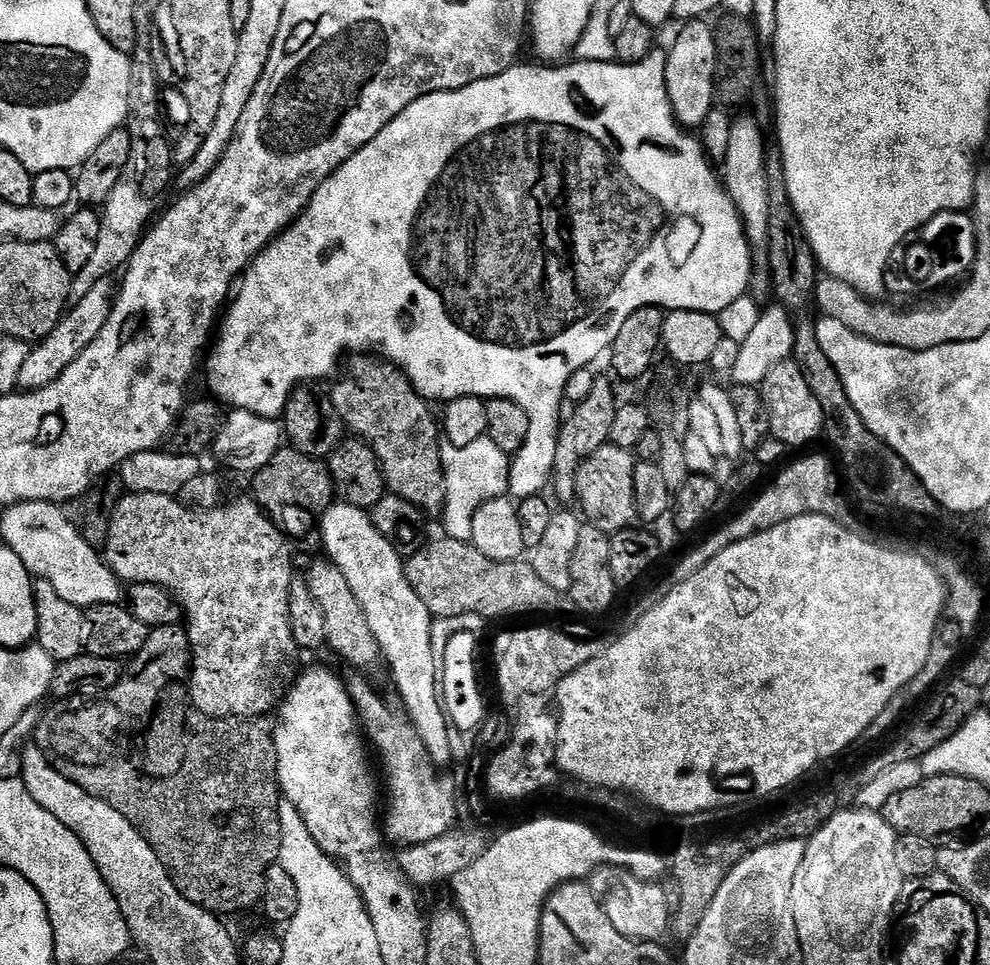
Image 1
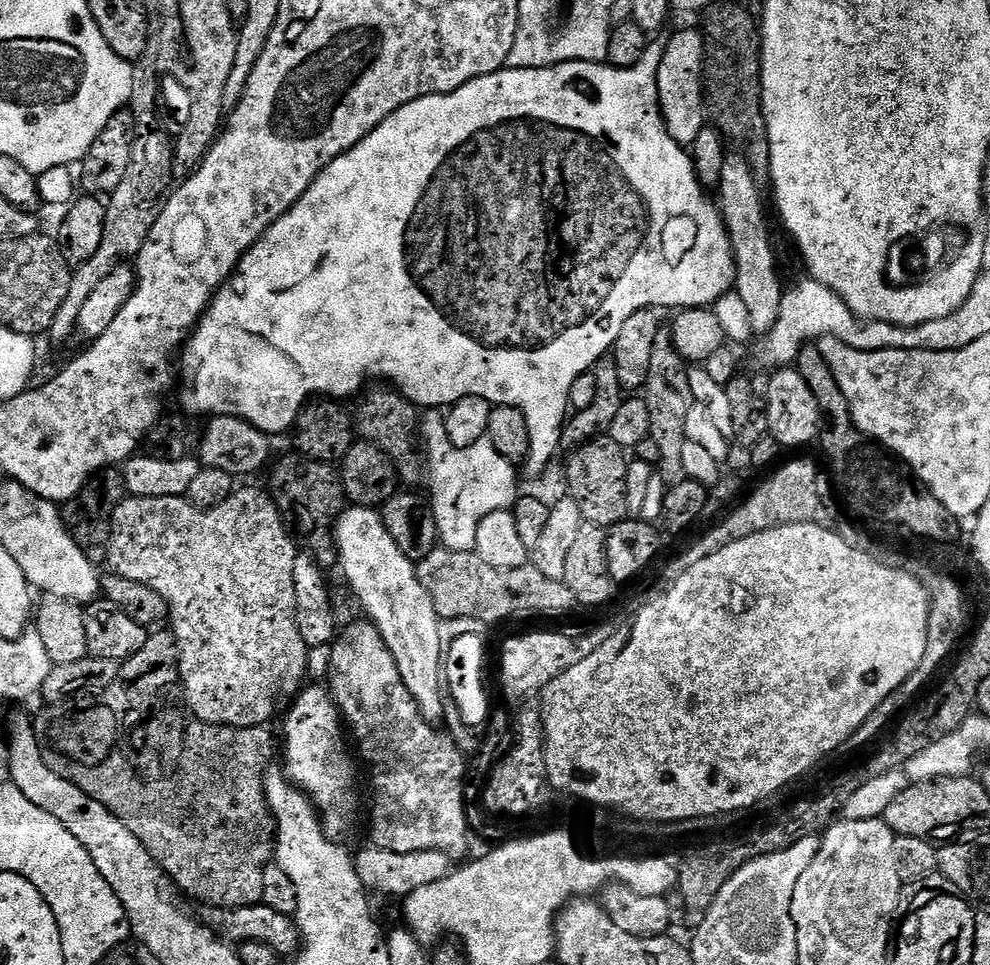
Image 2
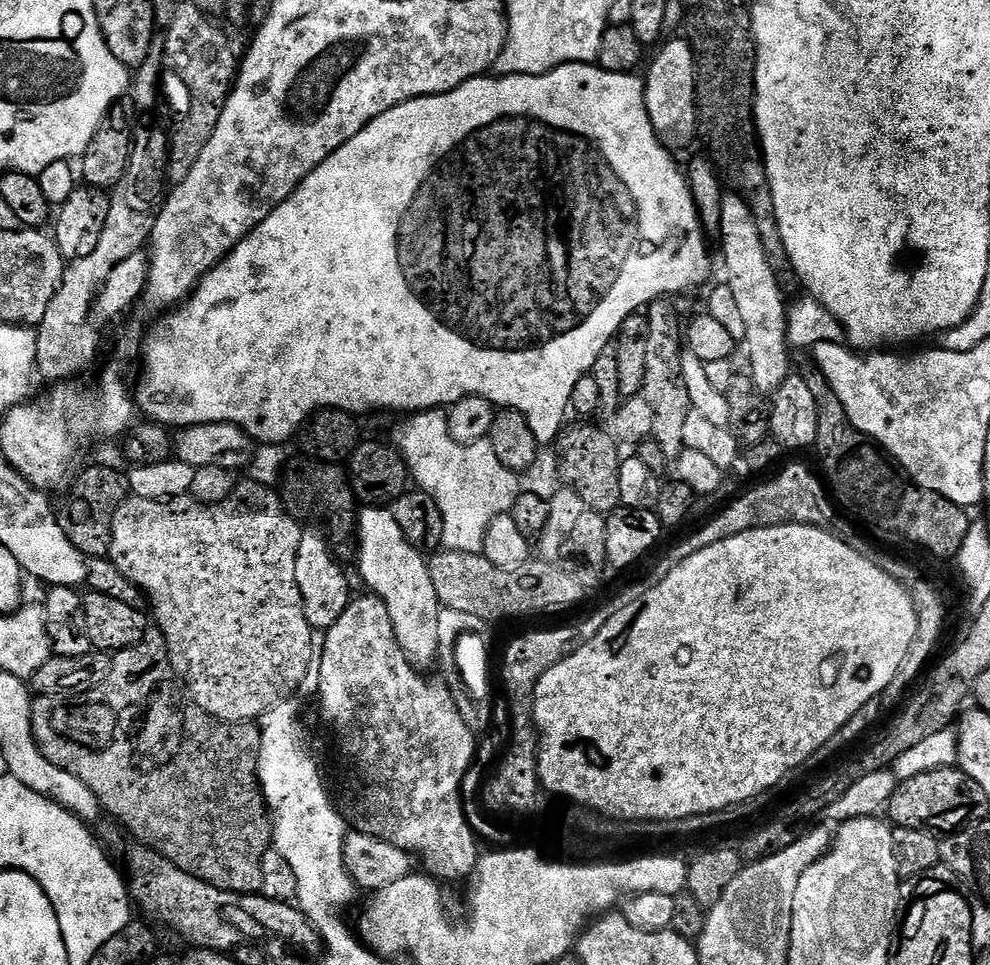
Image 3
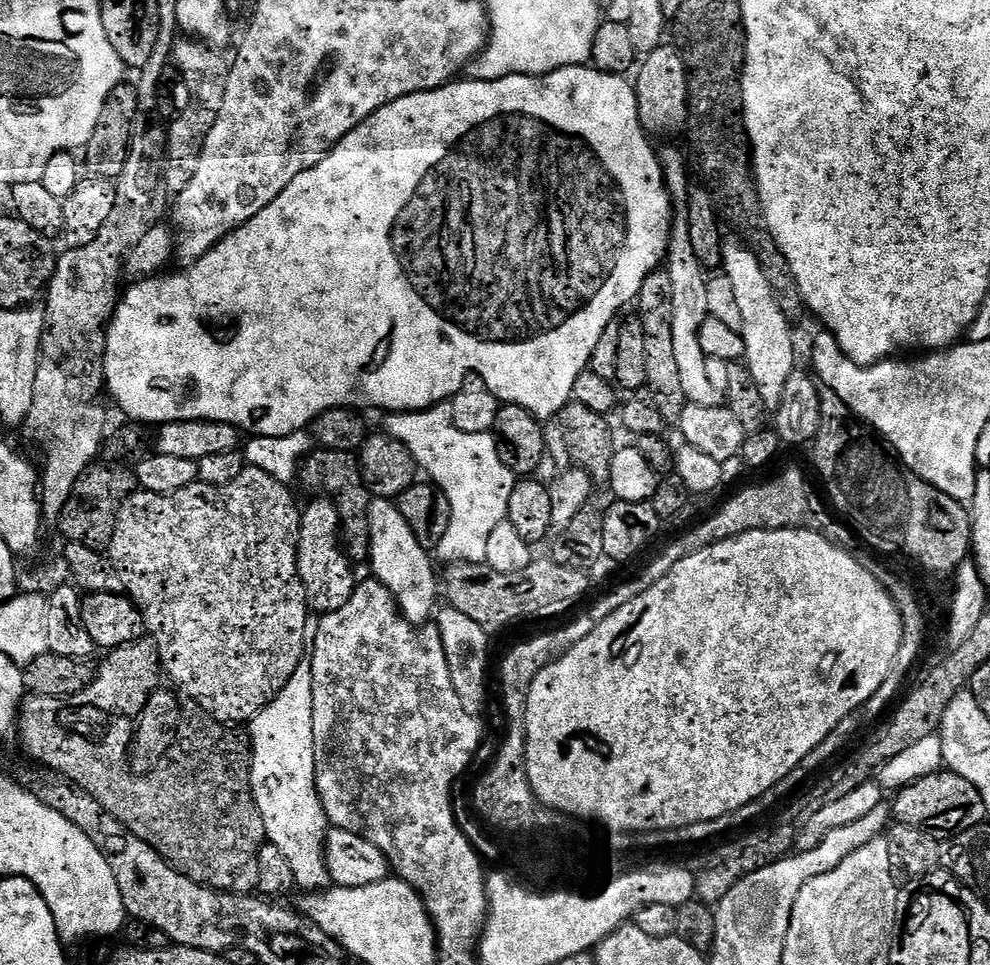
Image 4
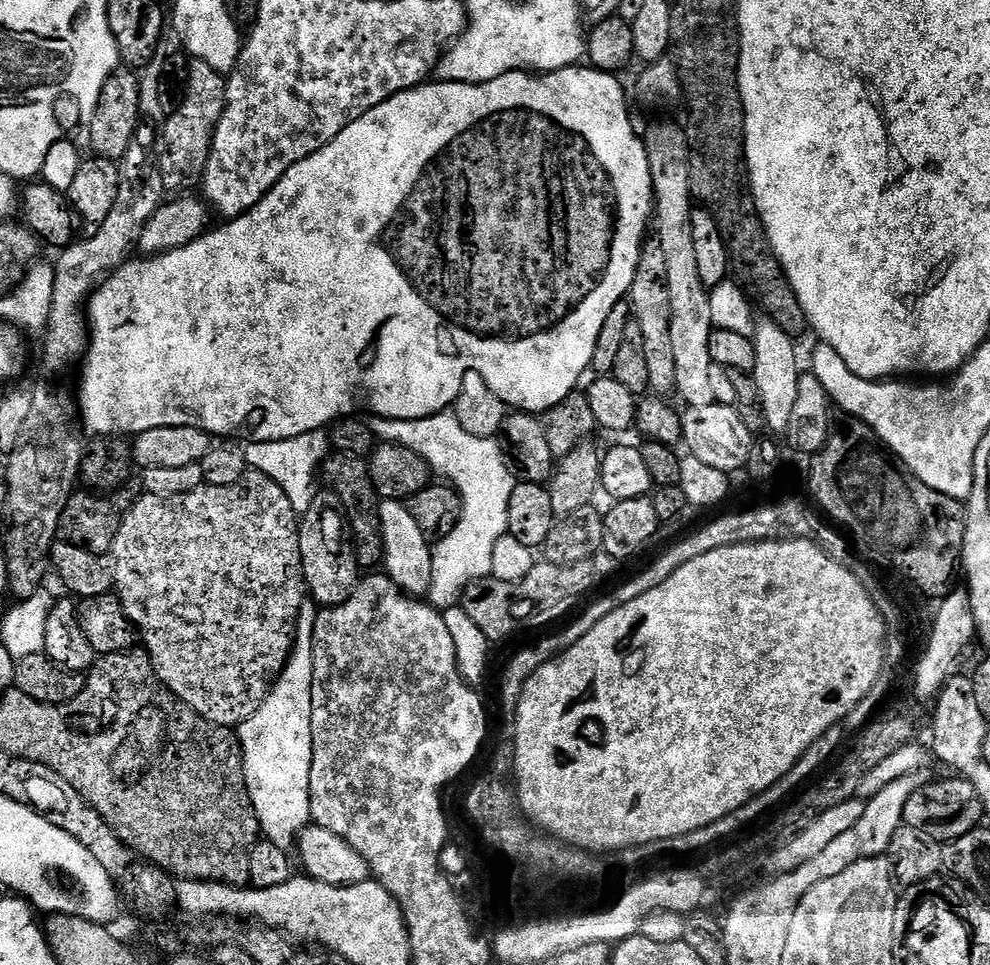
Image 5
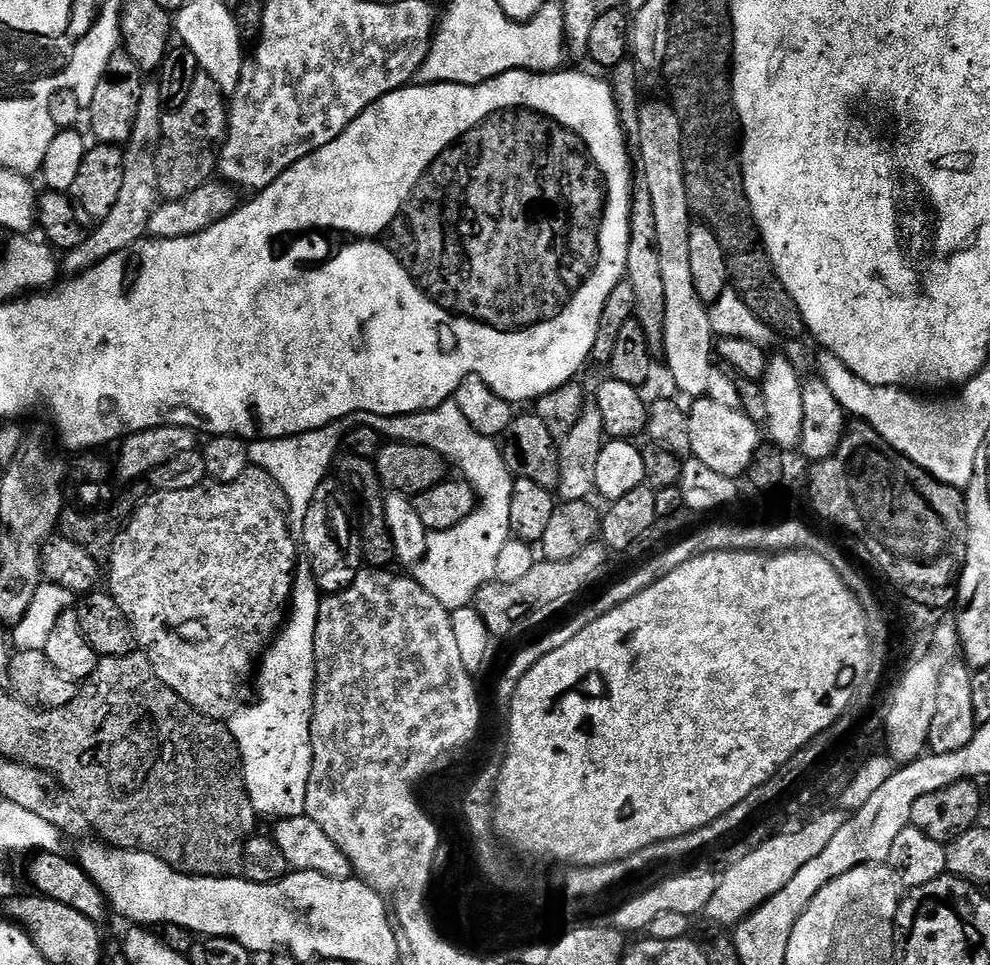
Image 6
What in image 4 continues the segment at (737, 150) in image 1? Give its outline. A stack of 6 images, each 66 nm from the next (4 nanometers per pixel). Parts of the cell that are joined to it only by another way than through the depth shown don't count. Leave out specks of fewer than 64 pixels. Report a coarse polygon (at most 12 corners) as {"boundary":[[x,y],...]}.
{"boundary":[[725,239],[744,360],[776,410],[798,368],[793,325],[759,255]]}

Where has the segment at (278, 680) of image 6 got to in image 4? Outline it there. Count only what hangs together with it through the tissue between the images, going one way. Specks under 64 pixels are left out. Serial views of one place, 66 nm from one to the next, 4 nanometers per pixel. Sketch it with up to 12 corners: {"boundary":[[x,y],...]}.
{"boundary":[[311,663],[250,721],[252,797],[297,889],[327,889]]}

